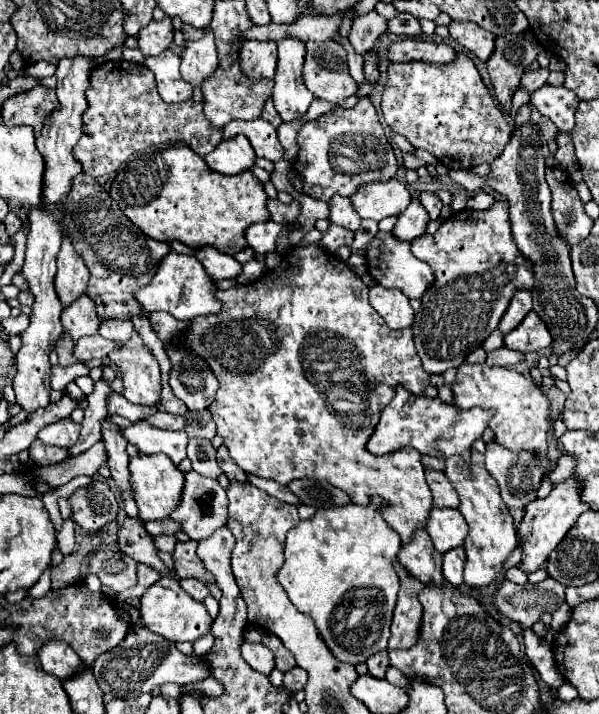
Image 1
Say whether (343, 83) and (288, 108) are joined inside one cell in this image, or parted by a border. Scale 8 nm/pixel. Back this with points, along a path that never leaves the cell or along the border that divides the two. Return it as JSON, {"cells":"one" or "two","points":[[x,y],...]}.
{"cells":"two","points":[[305,43],[305,59],[302,67],[302,79],[304,85],[308,88],[308,91],[311,91],[314,94],[315,98]]}

